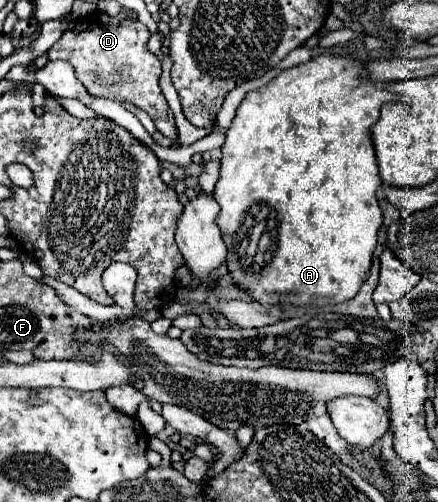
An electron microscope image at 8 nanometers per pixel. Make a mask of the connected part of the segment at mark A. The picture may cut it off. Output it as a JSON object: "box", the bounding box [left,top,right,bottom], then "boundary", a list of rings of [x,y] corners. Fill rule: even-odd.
{"box":[216,54,404,306],"boundary":[[[320,54],[304,64],[298,64],[294,68],[282,70],[274,80],[270,80],[266,86],[252,90],[246,94],[242,104],[236,110],[236,118],[232,126],[228,128],[226,142],[222,146],[222,164],[220,164],[220,180],[216,182],[216,202],[220,204],[218,214],[218,226],[222,230],[222,238],[228,246],[226,266],[234,278],[234,282],[248,290],[248,294],[258,300],[264,306],[278,304],[278,302],[292,302],[292,304],[338,304],[344,300],[350,300],[356,296],[360,284],[364,282],[364,276],[370,268],[372,254],[376,248],[376,234],[382,226],[382,210],[376,200],[376,190],[380,188],[382,180],[378,176],[378,162],[376,162],[376,150],[370,136],[370,128],[378,120],[378,110],[386,102],[398,102],[404,98],[386,90],[386,82],[376,82],[368,78],[366,60],[344,56],[344,54]]]}

